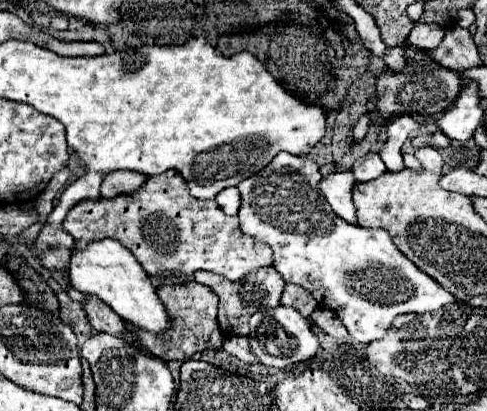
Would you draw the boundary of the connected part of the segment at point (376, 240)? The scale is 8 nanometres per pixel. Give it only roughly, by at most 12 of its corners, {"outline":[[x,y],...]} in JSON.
{"outline":[[307,156],[237,186],[271,246],[361,344],[399,314],[461,302],[387,230],[347,224]]}

